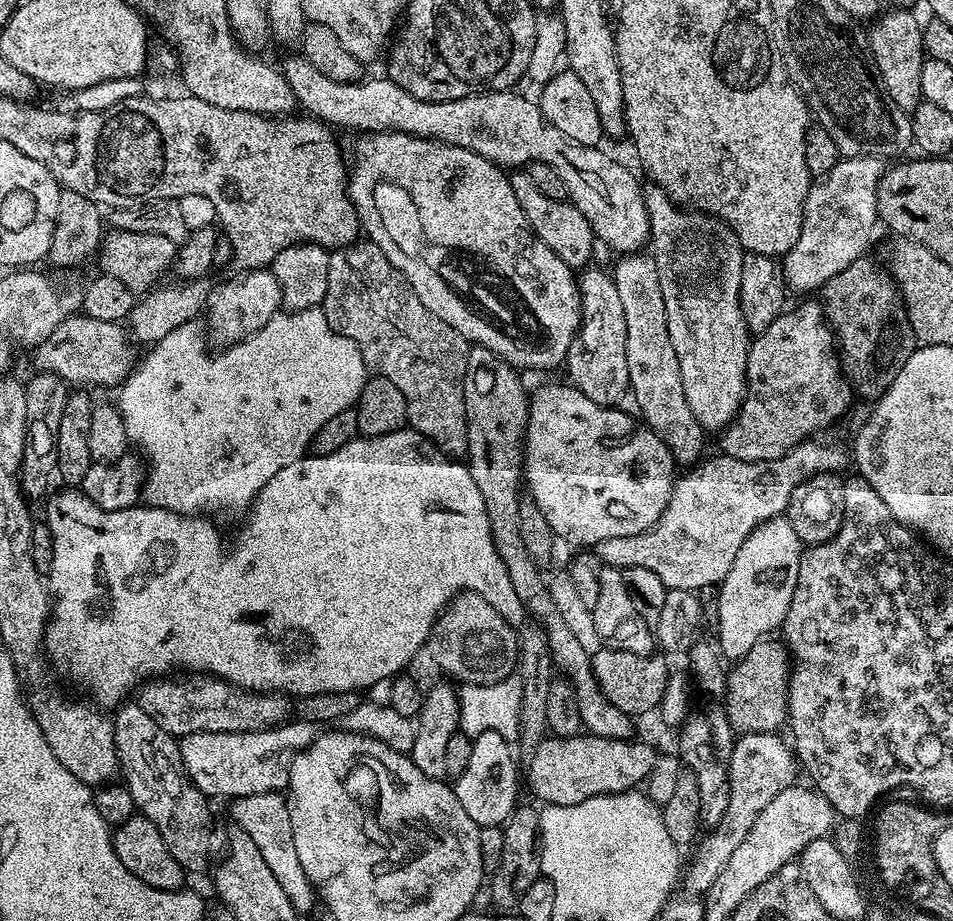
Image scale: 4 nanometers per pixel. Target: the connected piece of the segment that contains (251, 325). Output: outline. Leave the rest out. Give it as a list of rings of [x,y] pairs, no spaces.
[[[271,267],[256,268],[253,272],[240,272],[233,280],[225,284],[217,283],[212,289],[212,296],[209,298],[206,307],[208,324],[206,332],[220,343],[220,346],[234,344],[234,338],[242,340],[242,334],[254,334],[270,322],[276,313],[281,311],[282,286],[278,286],[278,278],[271,270]]]

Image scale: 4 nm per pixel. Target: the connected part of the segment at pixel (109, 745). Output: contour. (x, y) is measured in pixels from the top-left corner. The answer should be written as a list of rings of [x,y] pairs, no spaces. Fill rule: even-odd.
[[[44,688],[30,696],[32,717],[38,722],[54,758],[89,786],[103,786],[115,781],[118,776],[116,762],[116,744],[112,741],[112,724],[99,716],[84,704],[75,704],[72,700],[63,700],[52,688]]]

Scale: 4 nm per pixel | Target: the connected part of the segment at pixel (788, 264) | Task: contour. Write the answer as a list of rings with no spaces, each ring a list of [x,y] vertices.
[[[845,156],[840,159],[823,178],[817,179],[809,187],[804,203],[804,221],[798,234],[798,242],[782,258],[784,282],[789,289],[796,292],[812,292],[823,289],[834,274],[846,270],[850,262],[861,259],[872,240],[872,231],[878,228],[878,213],[876,211],[876,187],[880,185],[886,171],[886,164],[879,156]]]

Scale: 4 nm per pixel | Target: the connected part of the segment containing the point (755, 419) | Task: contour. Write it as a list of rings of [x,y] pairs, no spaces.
[[[808,304],[797,312],[785,310],[751,341],[748,350],[748,390],[744,393],[740,413],[719,433],[719,451],[725,456],[733,456],[735,460],[746,462],[780,460],[790,449],[820,434],[816,432],[830,427],[835,420],[842,419],[852,400],[854,401],[854,389],[848,383],[842,361],[834,347],[833,329],[822,322],[817,305],[815,308]]]

